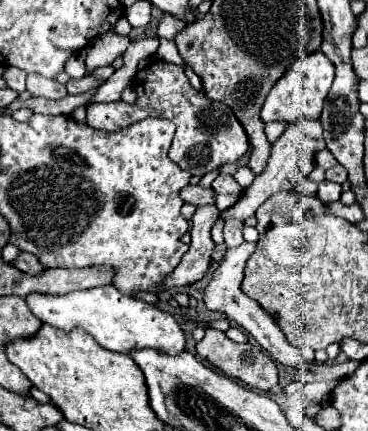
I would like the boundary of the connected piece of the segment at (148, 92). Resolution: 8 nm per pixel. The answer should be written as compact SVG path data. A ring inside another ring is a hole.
M155 61L149 67L137 71L133 79L133 89L137 93L135 103L93 103L87 107L87 125L93 129L123 129L137 119L145 117L165 117L177 125L177 135L171 143L169 159L175 161L181 169L191 171L197 177L213 171L213 167L221 167L225 163L235 163L243 153L249 151L247 135L231 113L231 109L219 101L207 99L201 91L189 85L189 79L183 67Z

